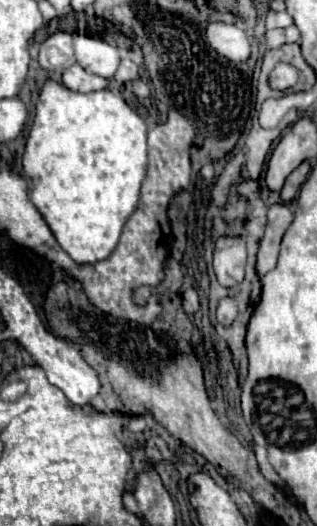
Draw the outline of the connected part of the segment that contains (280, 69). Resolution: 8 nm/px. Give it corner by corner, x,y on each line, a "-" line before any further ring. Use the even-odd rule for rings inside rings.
278,62
274,66
274,70
268,76
270,80
270,88
276,92
284,92
288,88
292,88
298,82
298,70
292,64
286,62

